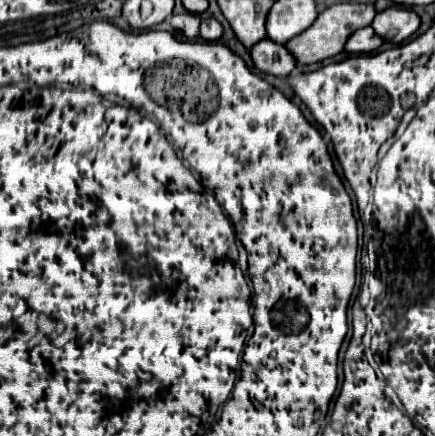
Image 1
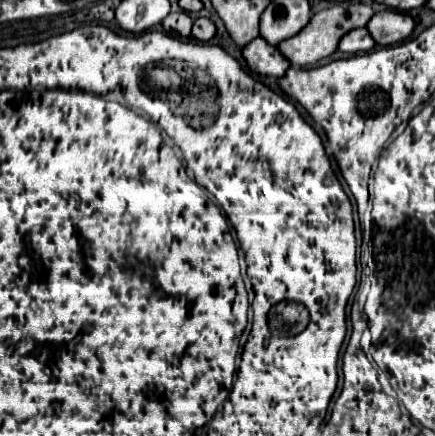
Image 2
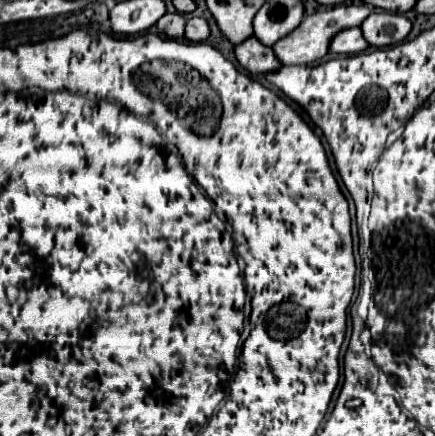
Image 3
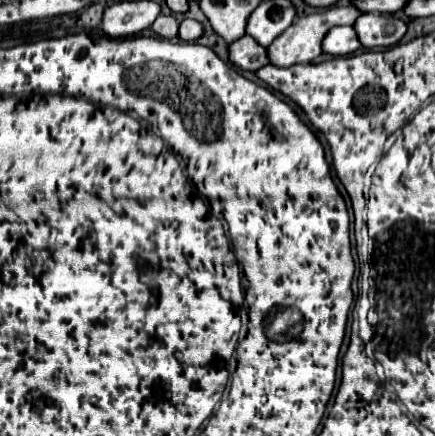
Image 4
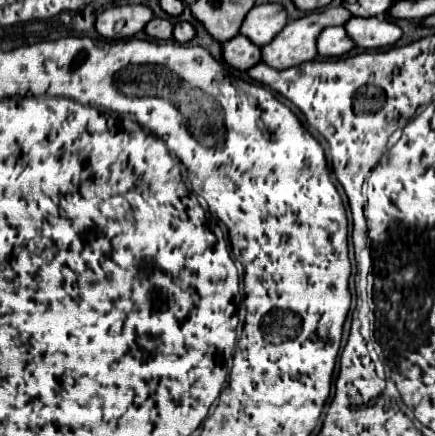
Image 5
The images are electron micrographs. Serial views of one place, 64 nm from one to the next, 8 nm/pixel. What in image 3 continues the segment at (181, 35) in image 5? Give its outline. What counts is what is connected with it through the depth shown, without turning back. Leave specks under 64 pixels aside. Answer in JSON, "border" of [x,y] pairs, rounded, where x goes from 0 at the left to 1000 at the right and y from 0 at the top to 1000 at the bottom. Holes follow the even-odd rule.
{"border":[[[437,41],[423,64],[423,87],[437,96],[469,96],[483,78],[483,64],[469,41]]]}

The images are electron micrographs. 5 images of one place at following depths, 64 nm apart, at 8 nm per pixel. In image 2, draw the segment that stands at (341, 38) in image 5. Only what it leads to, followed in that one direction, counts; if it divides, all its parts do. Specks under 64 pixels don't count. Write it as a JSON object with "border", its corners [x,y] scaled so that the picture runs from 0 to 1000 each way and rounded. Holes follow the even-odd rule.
{"border":[[[818,64],[818,69],[809,69],[809,73],[786,83],[786,92],[777,101],[777,115],[782,119],[800,119],[800,124],[823,124],[823,119],[846,119],[860,106],[864,101],[851,87],[846,69],[841,64]]]}

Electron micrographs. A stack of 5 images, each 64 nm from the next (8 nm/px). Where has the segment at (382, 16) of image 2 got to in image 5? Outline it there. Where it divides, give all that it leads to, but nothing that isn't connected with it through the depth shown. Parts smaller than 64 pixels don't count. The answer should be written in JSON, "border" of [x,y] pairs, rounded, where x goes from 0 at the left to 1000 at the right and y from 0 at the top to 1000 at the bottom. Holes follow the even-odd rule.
{"border":[[[818,37],[800,46],[791,64],[800,69],[800,83],[809,87],[809,96],[832,115],[864,115],[864,110],[901,106],[924,83],[920,60],[878,37],[855,37],[855,41]]]}

